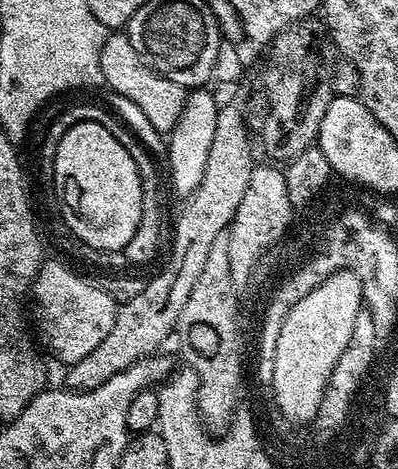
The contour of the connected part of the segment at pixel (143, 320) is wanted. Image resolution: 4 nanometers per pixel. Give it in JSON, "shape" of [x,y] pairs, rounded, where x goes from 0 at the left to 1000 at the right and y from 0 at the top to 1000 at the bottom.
{"shape":[[[573,220],[550,230],[538,267],[538,303],[528,307],[528,335],[518,335],[518,369],[508,369],[508,386],[490,412],[470,418],[452,458],[440,461],[437,475],[452,484],[452,527],[427,527],[435,535],[472,535],[462,544],[462,578],[452,578],[452,595],[442,595],[442,612],[432,612],[432,638],[412,646],[412,655],[392,655],[392,663],[362,663],[362,646],[342,633],[342,646],[294,652],[291,682],[266,723],[234,751],[206,768],[168,785],[168,823],[181,829],[224,834],[307,795],[349,765],[384,759],[402,738],[435,712],[442,680],[457,667],[457,650],[477,642],[477,623],[508,571],[518,565],[518,546],[528,539],[528,522],[570,495],[588,454],[608,429],[608,412],[618,412],[618,394],[628,394],[628,369],[638,354],[633,341],[633,305],[623,299],[623,262],[613,256],[613,228],[603,220]]]}

